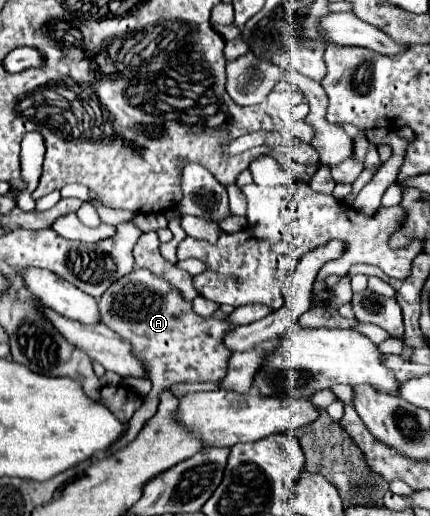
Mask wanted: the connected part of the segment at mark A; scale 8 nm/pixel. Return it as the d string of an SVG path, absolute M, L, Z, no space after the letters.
M135 269L115 281L99 299L99 309L103 323L125 337L125 341L133 345L133 355L145 361L147 375L153 383L151 393L145 397L145 405L131 417L125 433L105 451L105 457L111 457L111 453L131 443L143 429L145 421L155 415L159 405L157 395L161 389L183 381L217 381L225 375L231 353L223 347L223 335L231 329L231 325L227 325L223 319L199 317L191 309L189 301L185 301L167 281L155 277L147 269Z

